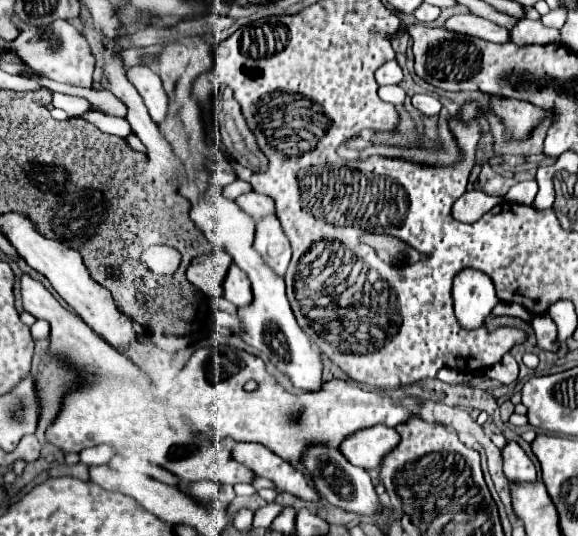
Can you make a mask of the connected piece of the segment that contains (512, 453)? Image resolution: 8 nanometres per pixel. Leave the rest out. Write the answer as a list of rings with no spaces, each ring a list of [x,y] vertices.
[[[509,441],[503,449],[503,471],[511,483],[535,481],[535,465],[515,441]]]

